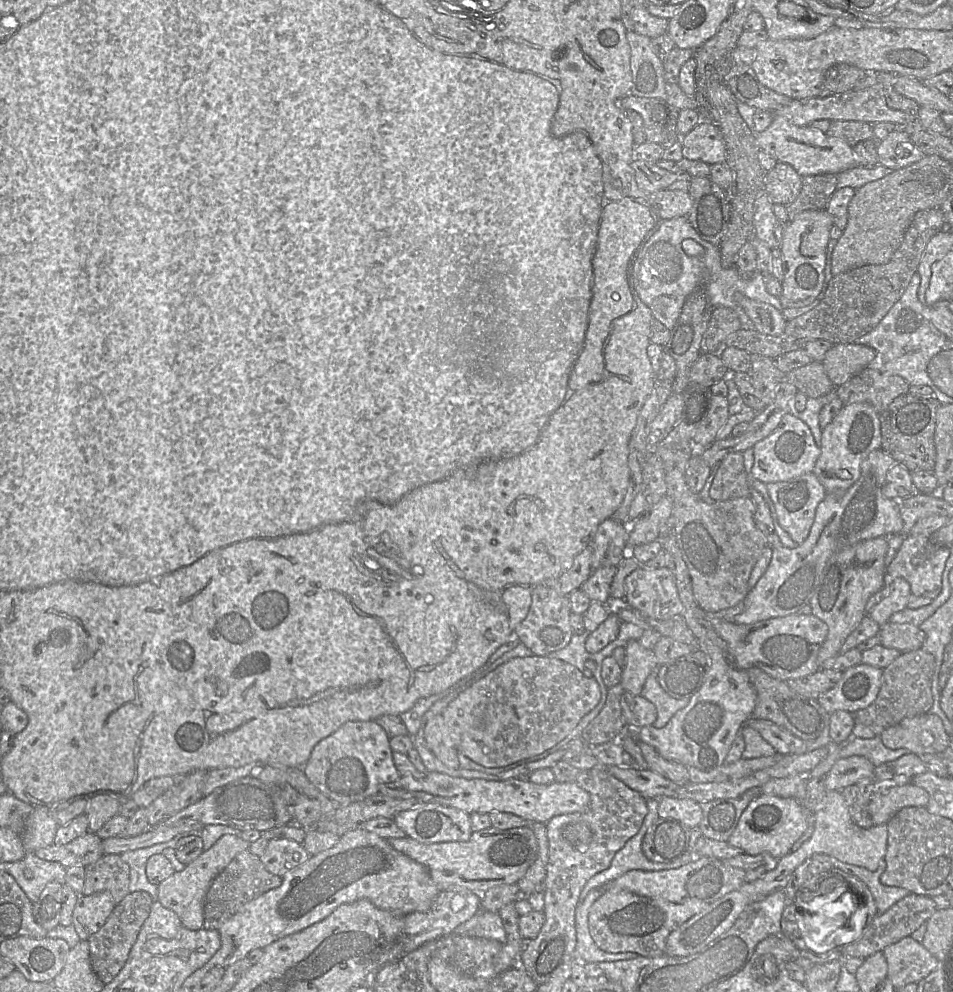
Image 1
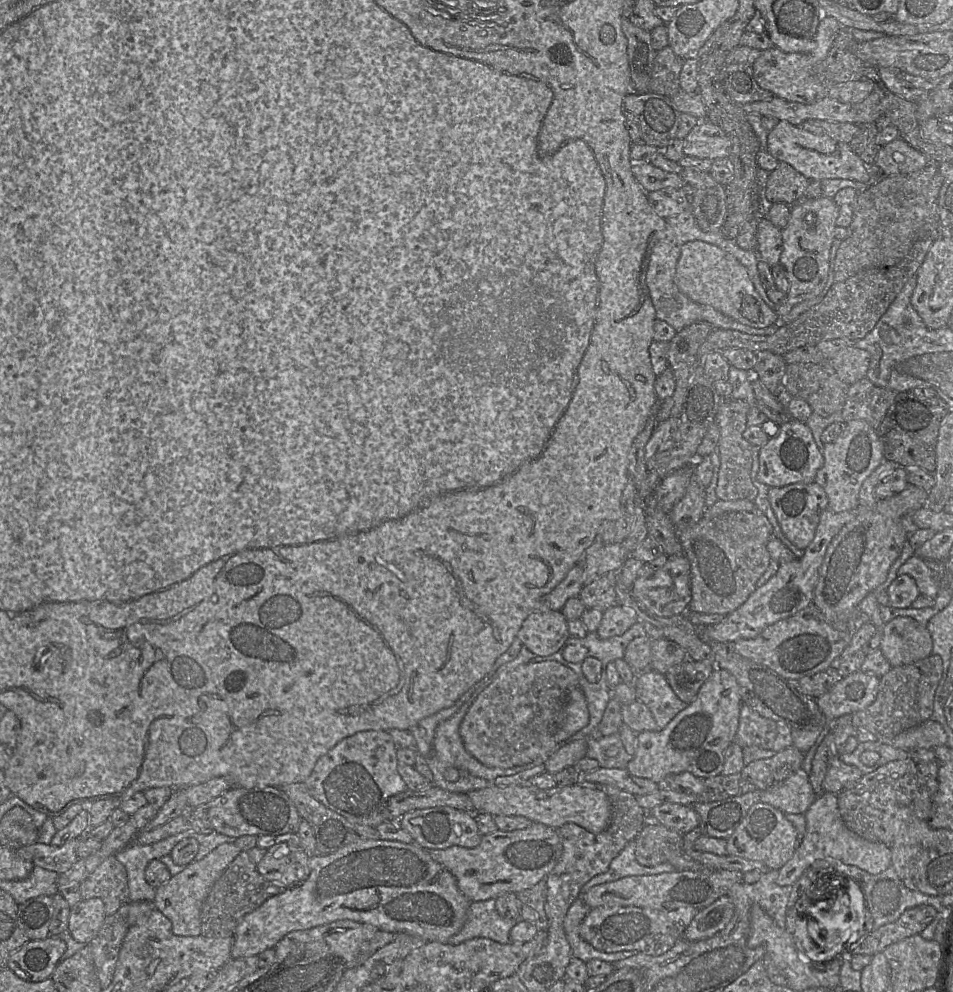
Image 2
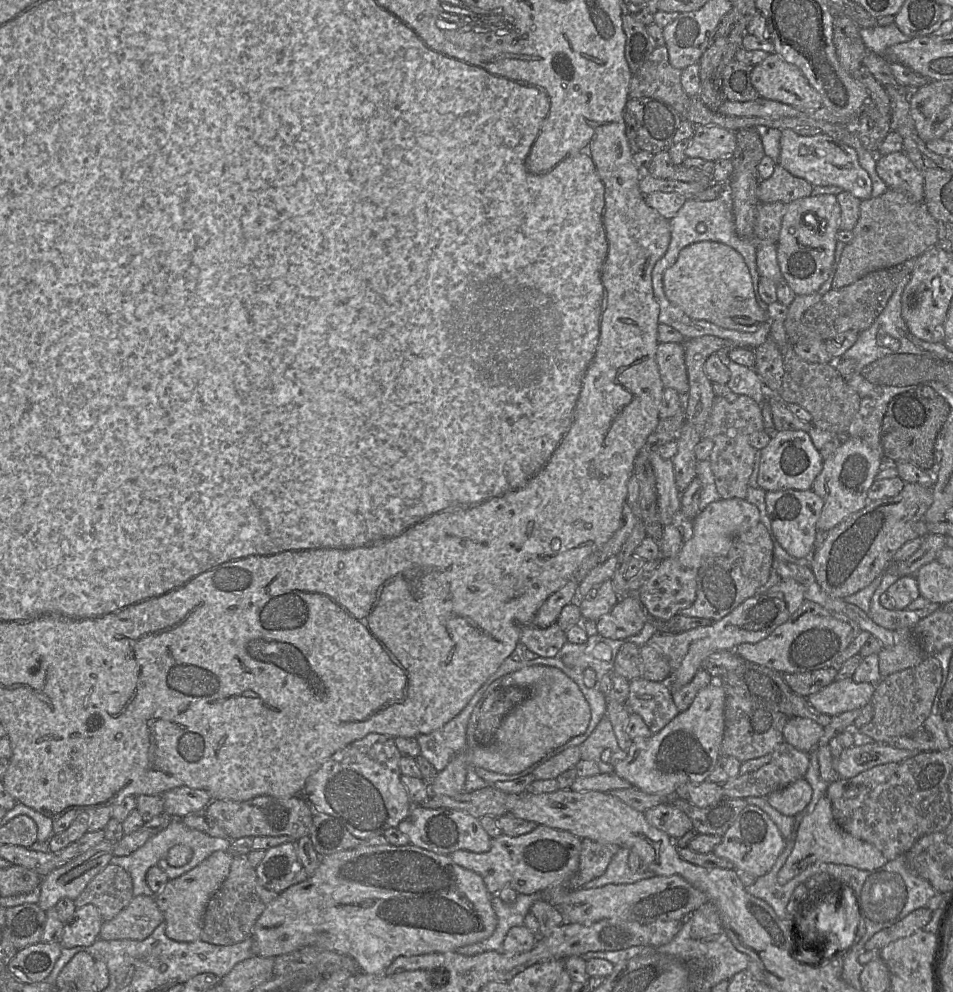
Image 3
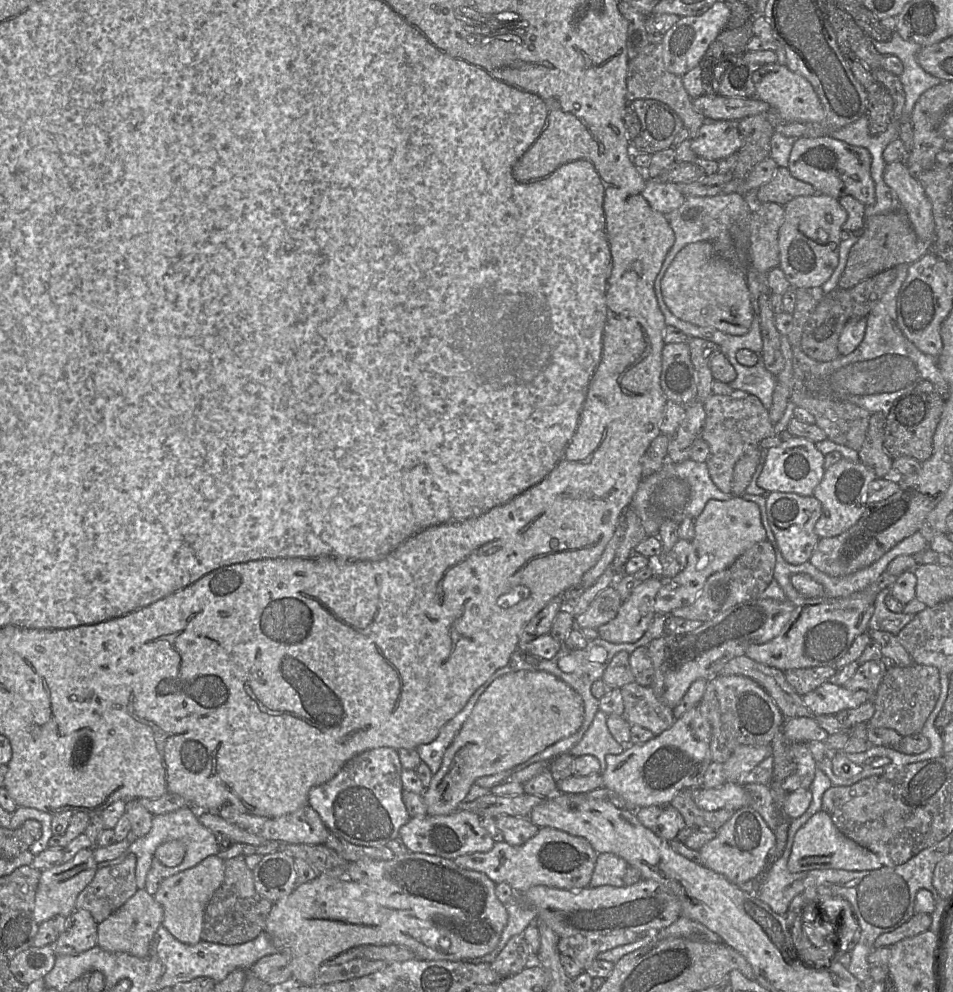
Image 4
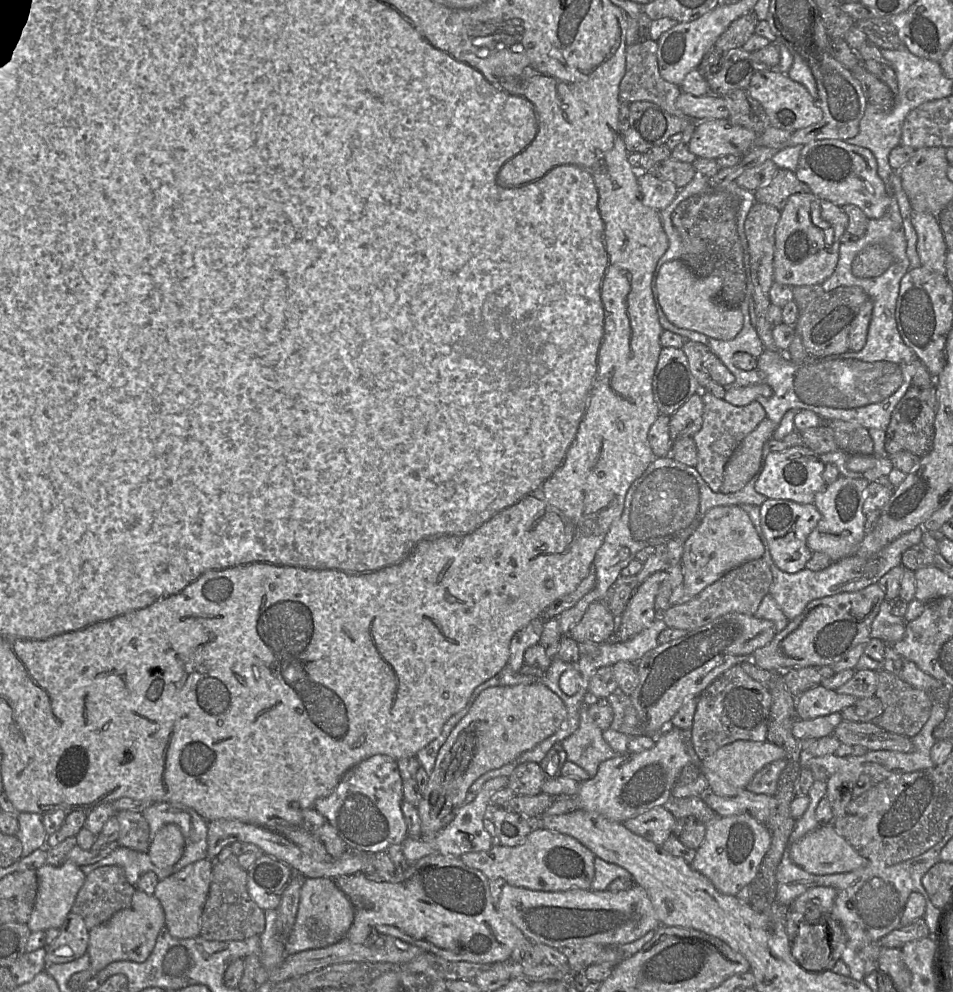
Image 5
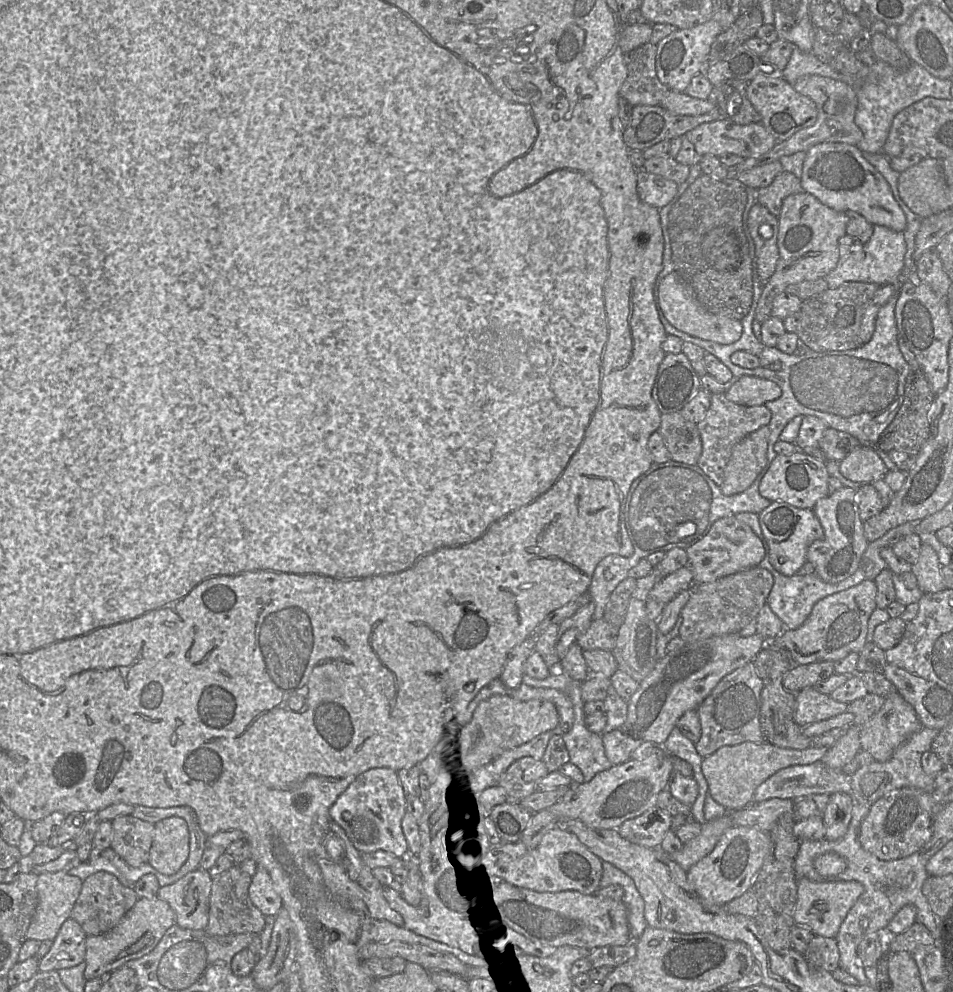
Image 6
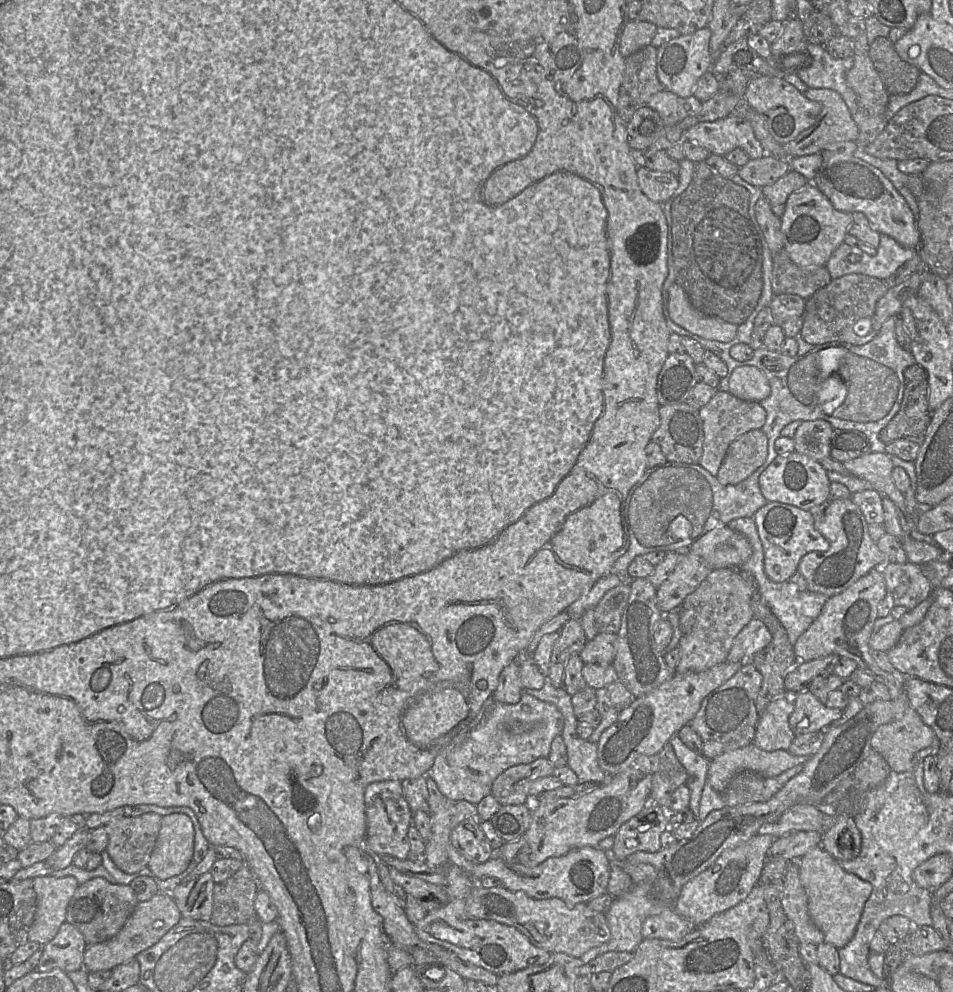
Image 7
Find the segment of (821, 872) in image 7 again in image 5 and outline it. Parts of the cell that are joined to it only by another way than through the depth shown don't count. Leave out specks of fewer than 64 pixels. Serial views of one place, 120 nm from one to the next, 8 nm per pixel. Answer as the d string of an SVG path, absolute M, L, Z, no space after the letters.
M813 887L795 899L791 909L803 914L807 923L822 922L824 918L829 917L836 895L835 888Z

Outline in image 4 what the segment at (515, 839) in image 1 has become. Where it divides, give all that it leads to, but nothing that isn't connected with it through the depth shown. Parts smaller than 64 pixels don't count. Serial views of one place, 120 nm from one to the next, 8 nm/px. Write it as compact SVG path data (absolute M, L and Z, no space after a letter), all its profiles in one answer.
M543 827L520 846L512 846L503 840L495 843L489 852L462 855L455 858L454 862L463 869L484 873L495 884L507 882L516 894L522 894L534 886L565 890L588 887L597 856L598 853L584 838L555 828Z

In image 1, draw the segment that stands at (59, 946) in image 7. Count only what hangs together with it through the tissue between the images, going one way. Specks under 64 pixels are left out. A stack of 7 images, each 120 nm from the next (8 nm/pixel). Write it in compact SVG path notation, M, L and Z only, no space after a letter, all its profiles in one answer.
M108 891L79 895L72 915L72 925L79 938L88 941L106 923L115 907Z

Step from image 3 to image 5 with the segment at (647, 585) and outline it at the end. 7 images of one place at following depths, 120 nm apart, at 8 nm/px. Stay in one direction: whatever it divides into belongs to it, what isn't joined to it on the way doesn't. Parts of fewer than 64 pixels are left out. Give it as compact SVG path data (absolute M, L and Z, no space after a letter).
M739 505L716 506L684 542L681 559L683 582L670 596L670 604L683 604L732 569L764 555L764 546L748 514Z

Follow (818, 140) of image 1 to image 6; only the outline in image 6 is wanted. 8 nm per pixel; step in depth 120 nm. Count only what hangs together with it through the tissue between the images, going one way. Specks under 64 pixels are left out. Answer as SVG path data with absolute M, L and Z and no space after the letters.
M823 142L812 146L807 151L800 179L804 191L836 211L852 210L873 225L885 226L898 232L906 229L906 216L894 199L889 184L855 145Z

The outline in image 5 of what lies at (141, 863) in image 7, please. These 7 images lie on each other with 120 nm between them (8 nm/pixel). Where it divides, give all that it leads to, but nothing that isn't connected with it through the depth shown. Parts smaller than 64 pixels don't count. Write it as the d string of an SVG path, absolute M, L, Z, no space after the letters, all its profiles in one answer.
M122 810L115 813L119 822L118 844L139 852L147 852L150 846L150 828L141 812Z

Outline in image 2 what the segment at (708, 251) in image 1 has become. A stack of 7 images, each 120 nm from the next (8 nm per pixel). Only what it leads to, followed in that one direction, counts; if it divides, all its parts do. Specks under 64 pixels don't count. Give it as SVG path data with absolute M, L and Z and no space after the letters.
M690 208L673 215L665 219L665 229L662 237L654 244L649 256L648 267L645 275L645 281L652 303L656 311L656 319L665 321L672 326L677 332L685 328L686 326L695 322L708 322L714 329L728 329L738 330L751 335L767 336L773 334L778 325L773 324L765 328L754 328L745 324L742 324L714 309L712 306L703 305L694 302L685 294L683 294L674 282L674 276L676 272L676 265L681 253L681 247L683 244L693 240L703 241L715 246L720 247L722 250L732 254L747 270L748 276L752 281L756 292L759 294L764 303L776 313L776 305L769 300L766 290L760 282L759 274L757 270L757 264L759 257L756 251L748 251L741 249L736 240L725 239L721 232L706 233L702 231L696 224L695 218Z

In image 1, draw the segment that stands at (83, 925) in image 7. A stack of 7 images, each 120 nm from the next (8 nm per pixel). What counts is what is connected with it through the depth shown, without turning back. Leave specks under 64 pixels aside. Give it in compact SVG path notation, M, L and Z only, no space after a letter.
M104 854L96 862L86 866L83 895L108 891L116 905L130 893L130 867L120 854Z

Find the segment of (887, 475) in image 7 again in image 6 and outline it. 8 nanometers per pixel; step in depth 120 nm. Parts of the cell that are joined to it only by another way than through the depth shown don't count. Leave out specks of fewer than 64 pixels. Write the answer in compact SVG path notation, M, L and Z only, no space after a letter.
M859 446L839 462L841 473L849 480L871 484L884 479L889 471L876 447Z

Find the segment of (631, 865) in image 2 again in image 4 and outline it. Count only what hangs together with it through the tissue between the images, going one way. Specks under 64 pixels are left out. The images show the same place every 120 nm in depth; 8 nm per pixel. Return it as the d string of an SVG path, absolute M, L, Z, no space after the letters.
M612 853L598 854L595 868L588 887L599 886L624 887L623 877L628 863Z

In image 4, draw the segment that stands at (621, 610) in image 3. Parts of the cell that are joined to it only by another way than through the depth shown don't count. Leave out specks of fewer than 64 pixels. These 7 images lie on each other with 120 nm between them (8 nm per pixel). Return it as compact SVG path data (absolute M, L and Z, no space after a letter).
M657 574L636 587L631 595L623 600L615 618L597 629L599 638L614 644L638 641L646 632L655 616L654 602L660 587L661 578Z

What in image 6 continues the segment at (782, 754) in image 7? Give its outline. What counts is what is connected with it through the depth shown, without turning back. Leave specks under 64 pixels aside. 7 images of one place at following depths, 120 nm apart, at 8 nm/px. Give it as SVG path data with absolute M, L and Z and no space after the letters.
M743 742L735 746L723 746L703 758L701 768L712 798L728 812L742 809L753 803L753 795L759 785L777 771L794 765L818 762L826 754L826 747L808 747L805 750L781 748L769 742Z

